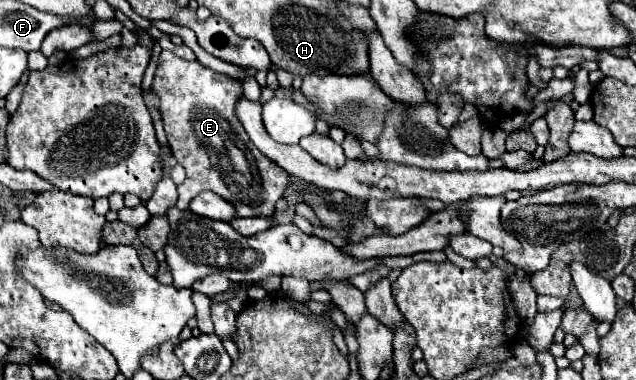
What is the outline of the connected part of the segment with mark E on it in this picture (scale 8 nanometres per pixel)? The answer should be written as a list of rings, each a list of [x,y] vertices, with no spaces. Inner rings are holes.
[[[162,51],[152,91],[160,99],[160,113],[172,155],[186,169],[186,181],[178,185],[176,207],[185,211],[200,191],[212,191],[234,205],[236,217],[272,217],[276,201],[284,197],[290,185],[290,175],[252,145],[238,121],[236,103],[242,99],[242,81],[220,75],[200,61],[186,61],[172,51]],[[226,141],[248,143],[248,157],[244,151],[234,151],[234,145]]]

